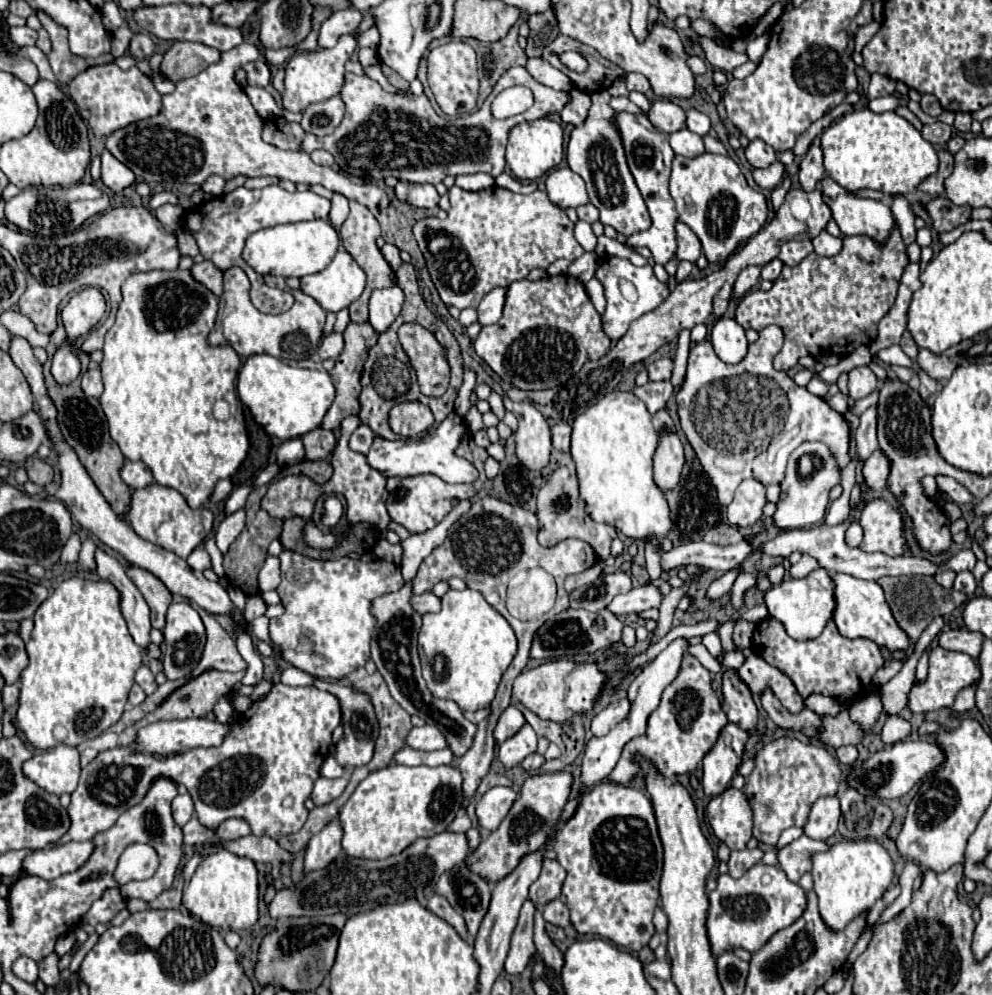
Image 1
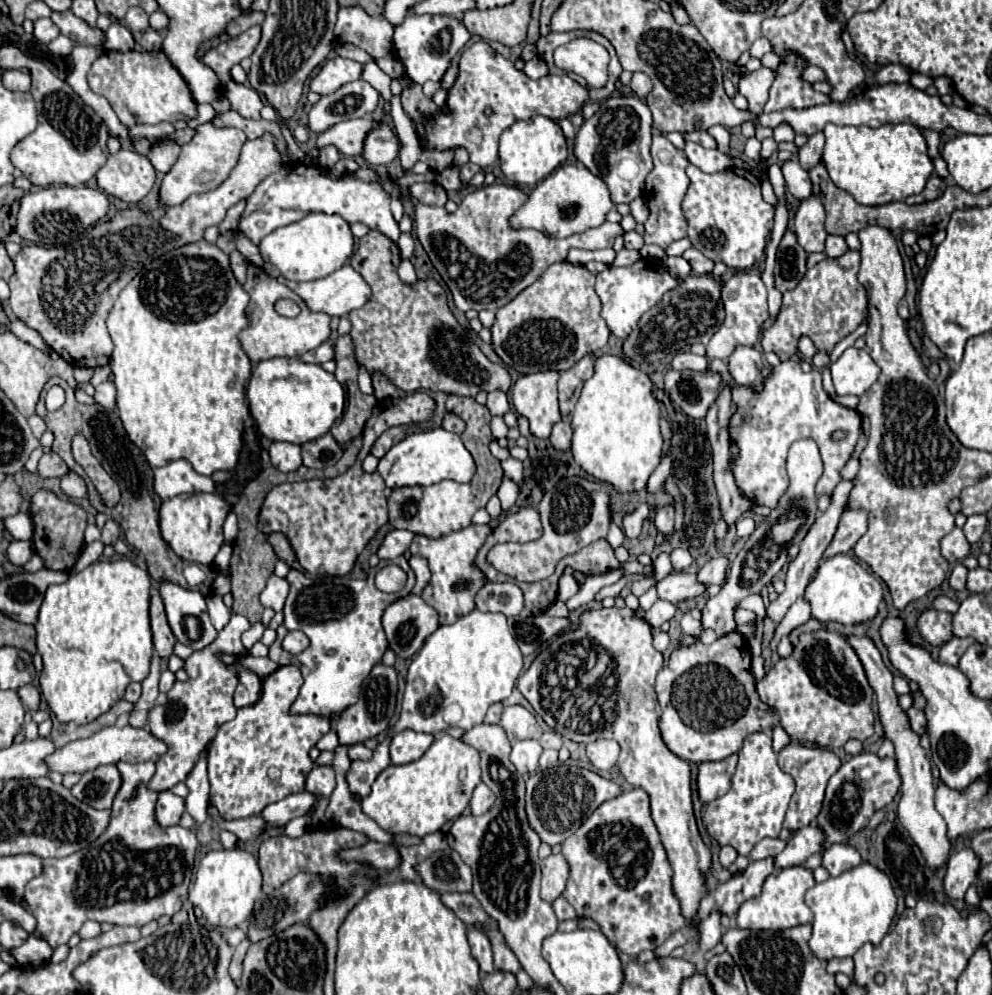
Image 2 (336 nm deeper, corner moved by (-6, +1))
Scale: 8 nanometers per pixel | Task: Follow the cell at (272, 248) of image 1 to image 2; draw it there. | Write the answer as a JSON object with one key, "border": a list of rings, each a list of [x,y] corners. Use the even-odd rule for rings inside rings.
{"border":[[[289,210],[283,216],[289,216],[289,224],[285,224],[283,228],[277,228],[269,236],[265,236],[259,244],[259,250],[261,250],[263,260],[277,266],[279,272],[287,280],[303,282],[303,280],[325,278],[331,272],[335,272],[337,268],[341,268],[347,262],[347,258],[351,256],[353,234],[349,230],[349,224],[341,216],[305,214],[299,210]]]}

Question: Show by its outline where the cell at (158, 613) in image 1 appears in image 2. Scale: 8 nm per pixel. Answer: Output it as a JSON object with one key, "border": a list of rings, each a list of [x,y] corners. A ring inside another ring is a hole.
{"border":[[[159,594],[151,596],[151,608],[149,608],[149,616],[151,616],[151,630],[153,630],[153,644],[155,650],[161,658],[169,658],[173,654],[173,646],[175,646],[175,636],[167,624],[165,618],[165,608],[163,608],[163,600]]]}

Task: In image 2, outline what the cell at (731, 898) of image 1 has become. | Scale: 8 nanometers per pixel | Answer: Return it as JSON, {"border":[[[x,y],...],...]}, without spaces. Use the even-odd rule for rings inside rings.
{"border":[[[791,866],[791,868],[777,868],[763,884],[763,890],[757,898],[751,898],[743,902],[737,910],[737,928],[749,928],[749,930],[785,930],[799,924],[811,924],[813,912],[805,904],[803,896],[807,888],[815,884],[811,870],[803,866]]]}

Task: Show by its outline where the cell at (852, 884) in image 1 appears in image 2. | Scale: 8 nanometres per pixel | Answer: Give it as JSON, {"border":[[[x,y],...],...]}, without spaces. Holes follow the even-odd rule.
{"border":[[[861,862],[841,876],[831,876],[825,882],[817,882],[807,890],[805,902],[815,914],[809,948],[821,960],[853,956],[865,942],[879,944],[887,934],[897,908],[897,896],[889,876],[869,862]]]}

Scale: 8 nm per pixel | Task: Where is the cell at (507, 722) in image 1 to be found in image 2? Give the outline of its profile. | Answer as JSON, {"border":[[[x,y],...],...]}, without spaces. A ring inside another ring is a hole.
{"border":[[[507,706],[501,714],[501,728],[507,732],[511,742],[523,738],[541,738],[543,734],[535,716],[523,706]]]}

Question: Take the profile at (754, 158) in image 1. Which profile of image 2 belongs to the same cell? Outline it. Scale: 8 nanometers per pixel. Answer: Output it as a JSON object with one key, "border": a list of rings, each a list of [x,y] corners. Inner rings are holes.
{"border":[[[787,160],[783,166],[783,176],[785,176],[785,184],[787,184],[787,190],[797,198],[797,200],[803,200],[803,196],[809,196],[811,194],[811,180],[809,180],[809,174],[807,170],[803,170],[797,162],[793,160]]]}

